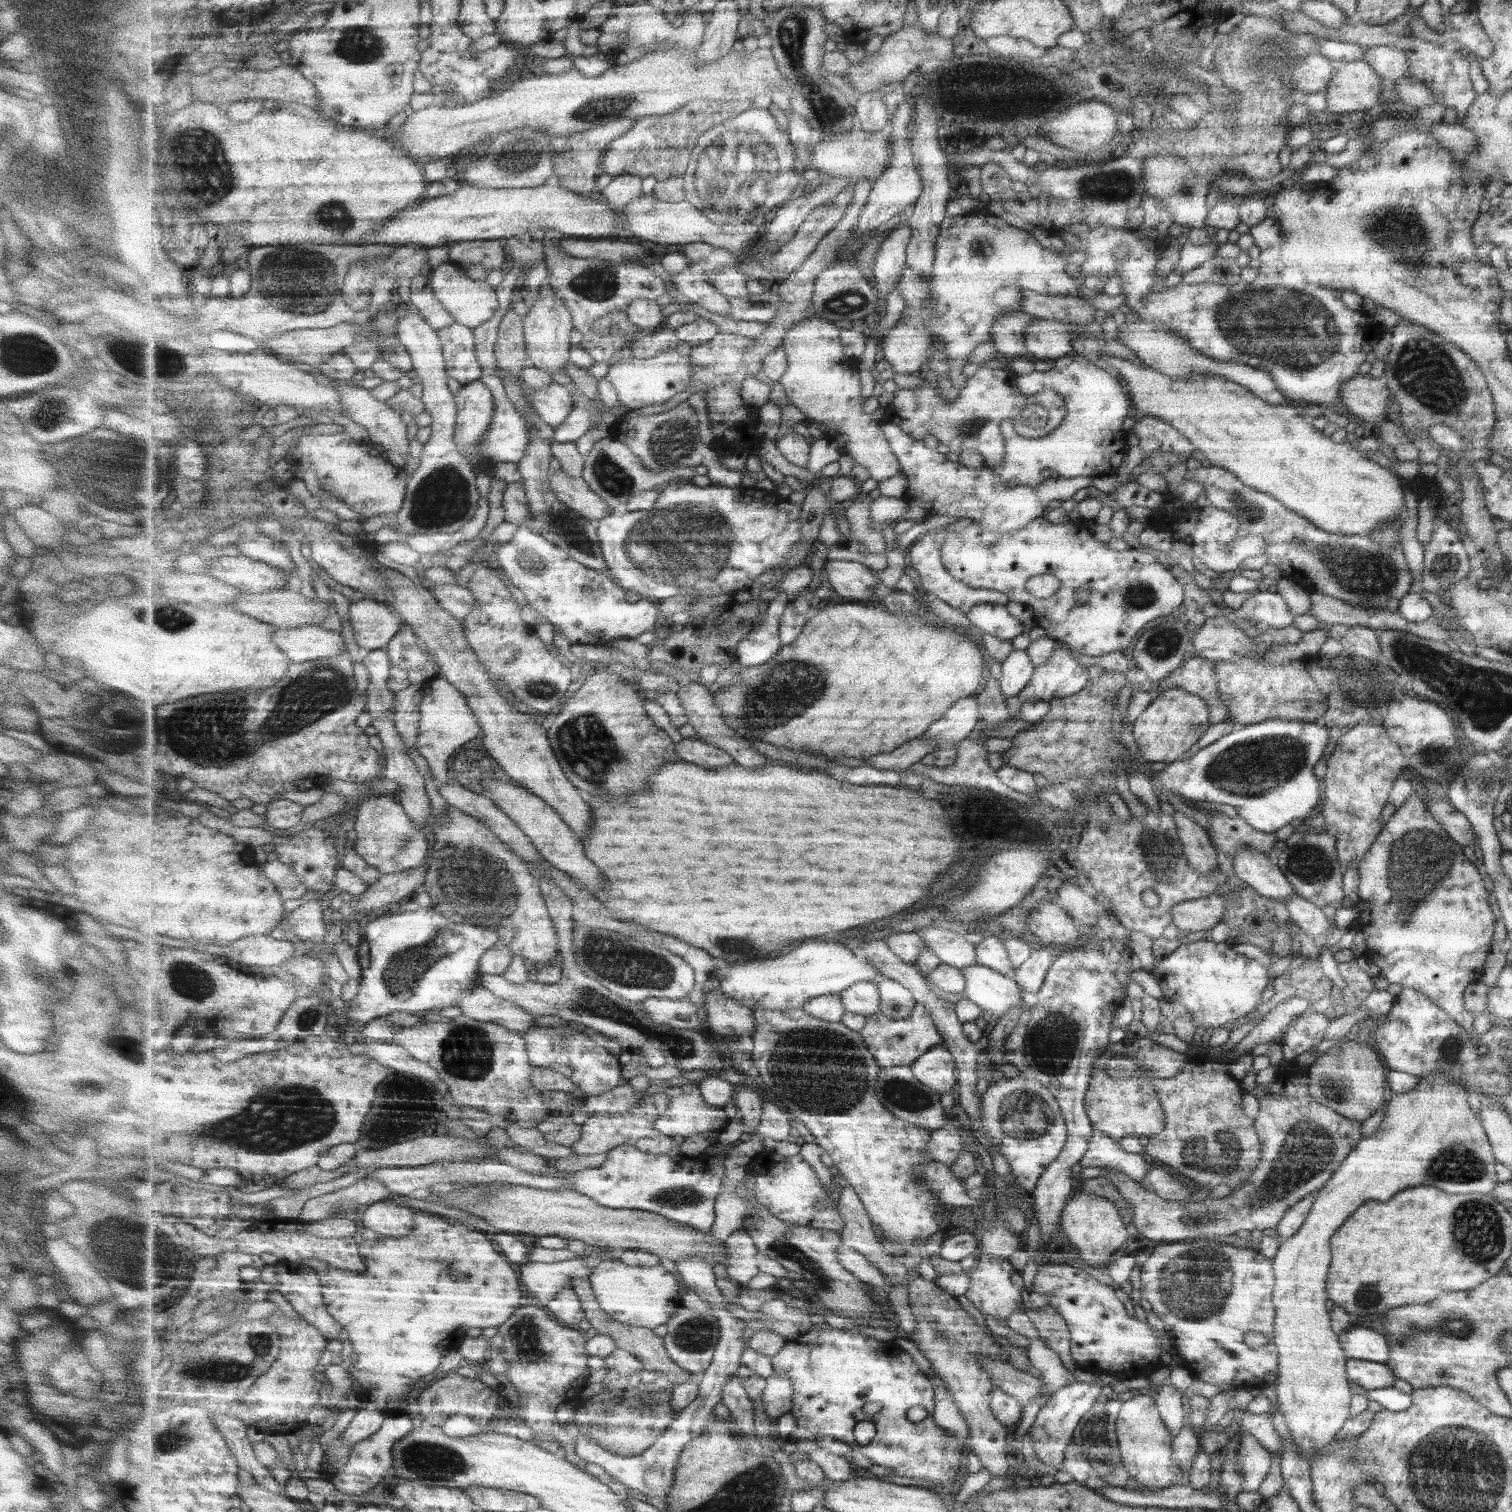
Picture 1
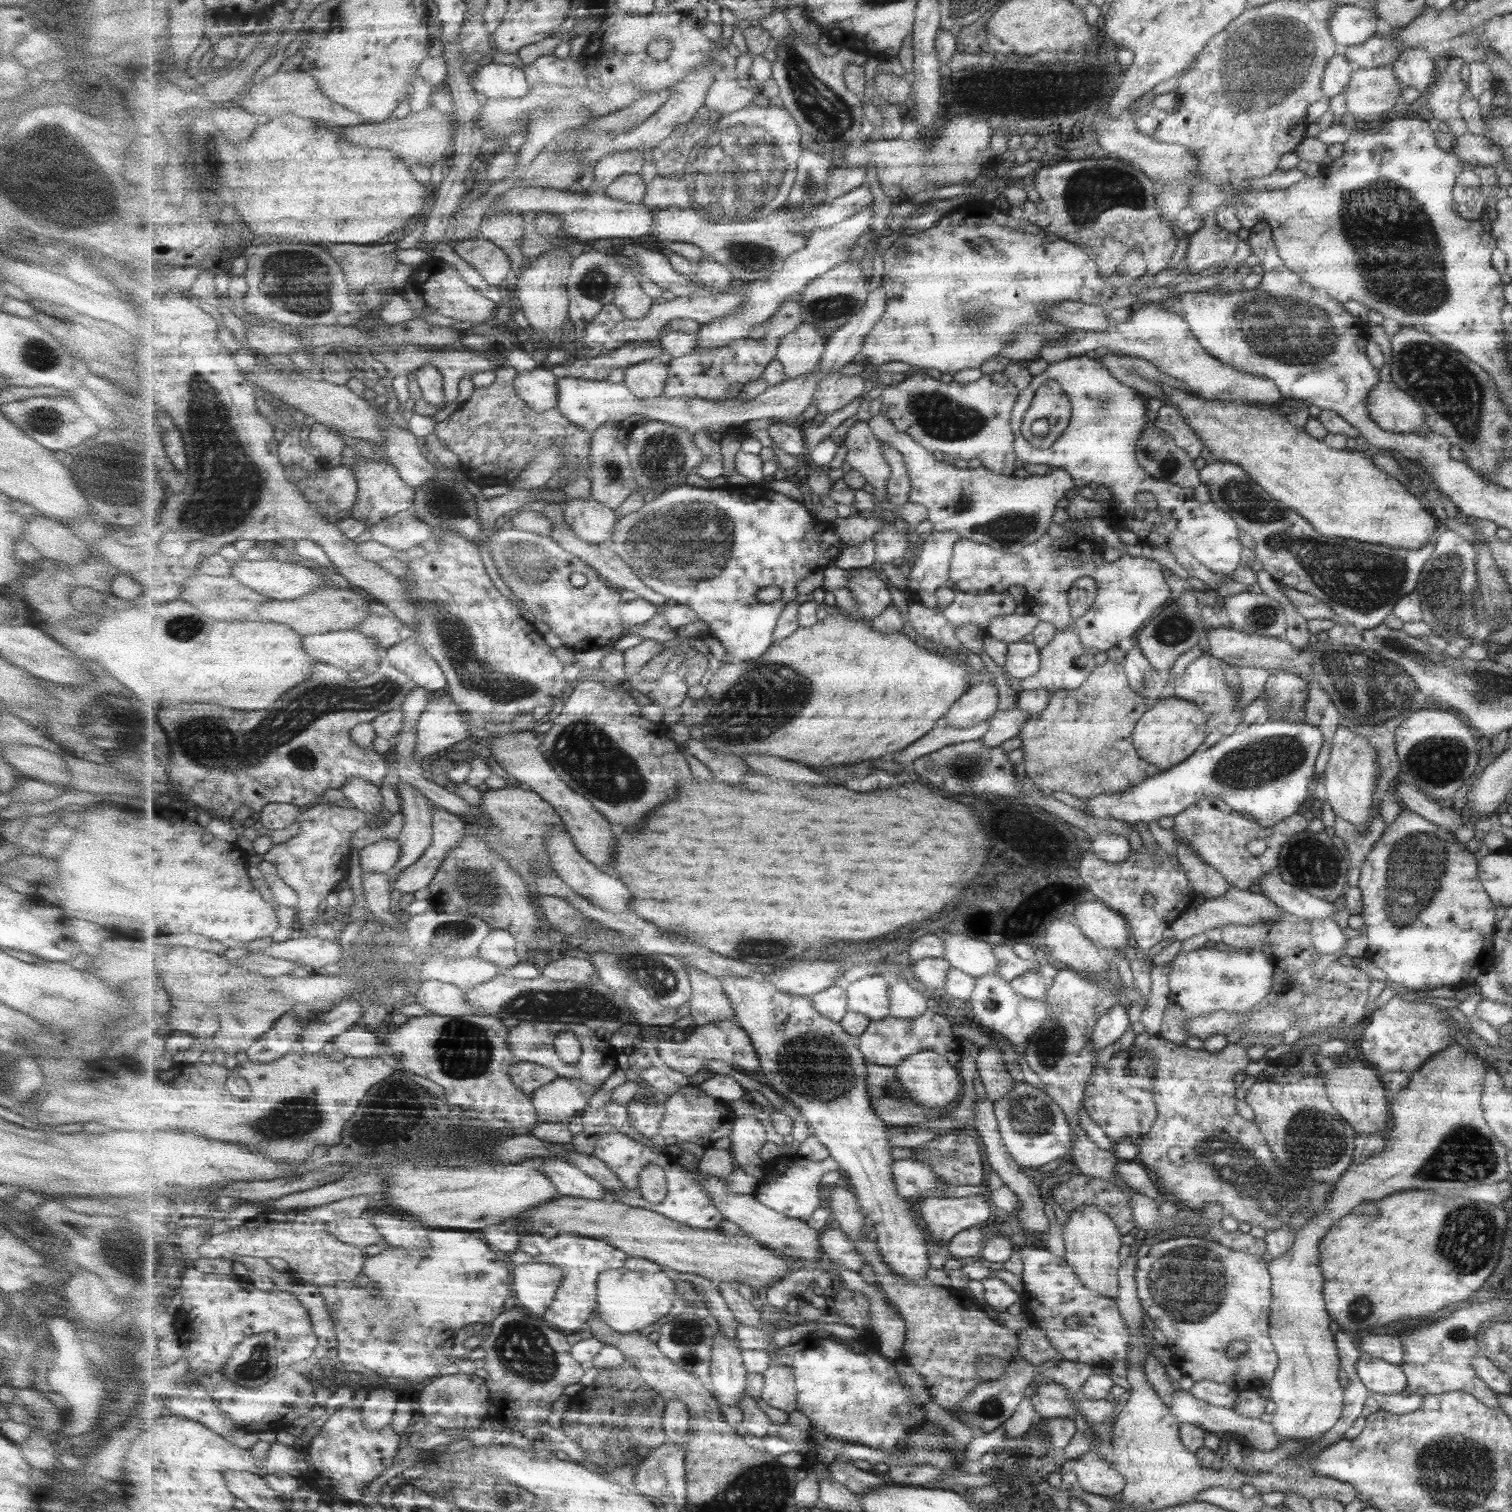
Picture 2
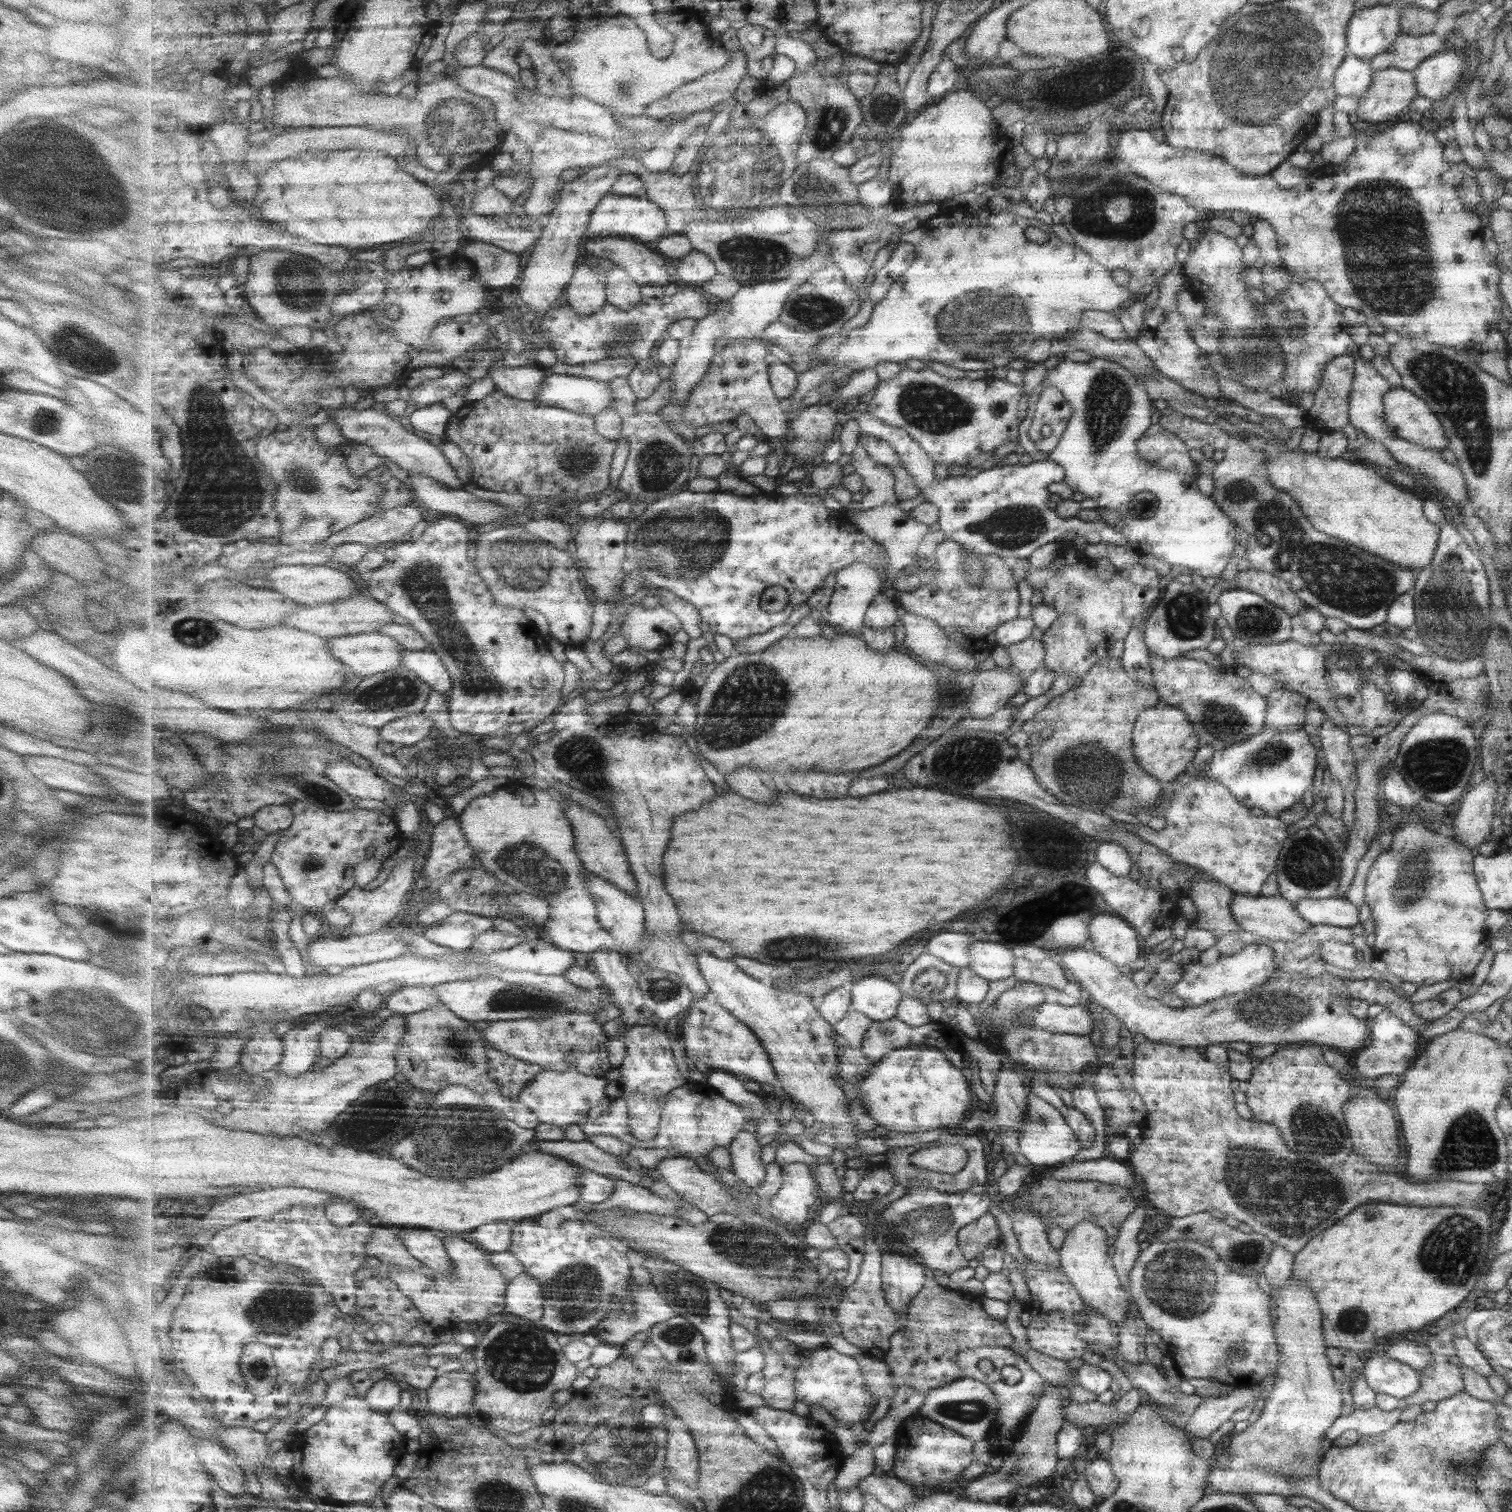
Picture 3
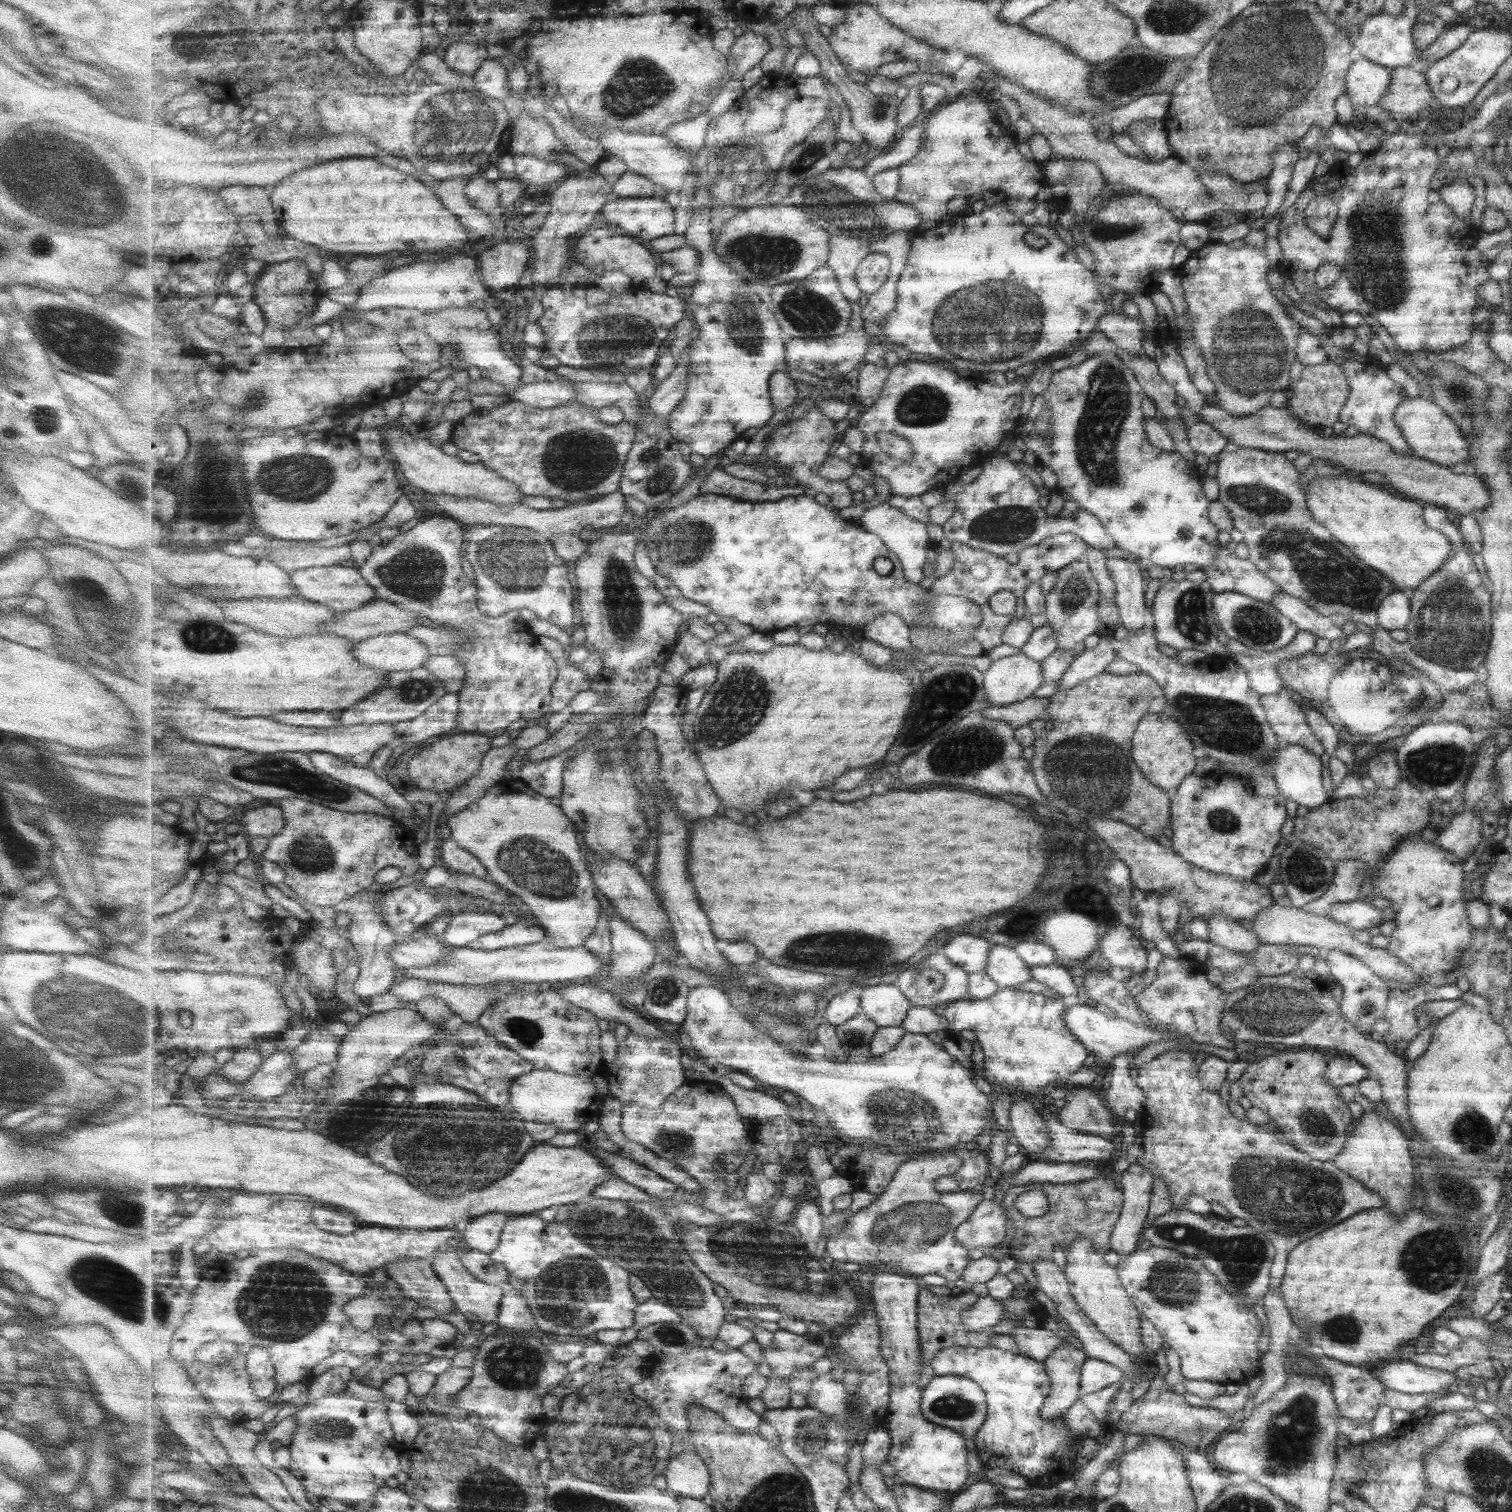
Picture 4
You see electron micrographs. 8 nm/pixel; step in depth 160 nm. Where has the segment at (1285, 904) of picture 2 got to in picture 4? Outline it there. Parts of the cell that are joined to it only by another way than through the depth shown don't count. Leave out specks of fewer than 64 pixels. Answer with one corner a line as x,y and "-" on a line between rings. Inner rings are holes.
1360,900
1337,903
1329,907
1325,917
1337,924
1347,926
1350,930
1367,930
1371,927
1379,927
1383,923
1380,910

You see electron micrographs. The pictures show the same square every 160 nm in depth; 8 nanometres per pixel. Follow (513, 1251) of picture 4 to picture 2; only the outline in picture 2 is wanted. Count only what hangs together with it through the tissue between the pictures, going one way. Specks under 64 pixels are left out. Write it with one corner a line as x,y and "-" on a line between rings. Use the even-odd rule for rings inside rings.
535,1231
527,1232
522,1234
520,1244
519,1249
535,1257
537,1263
557,1267
563,1271
559,1292
555,1294
555,1301
551,1303
542,1319
554,1330
567,1330
567,1332
581,1330
583,1326
587,1326
591,1317
598,1313
597,1282
599,1276
603,1272
626,1267
627,1260
631,1258
603,1239
587,1238
570,1232
558,1233
552,1238
546,1238

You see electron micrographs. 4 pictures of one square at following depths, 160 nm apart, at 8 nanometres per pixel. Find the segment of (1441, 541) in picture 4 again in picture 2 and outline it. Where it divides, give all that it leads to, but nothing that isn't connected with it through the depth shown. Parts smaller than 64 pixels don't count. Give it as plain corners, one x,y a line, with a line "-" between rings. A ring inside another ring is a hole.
1162,386
1162,391
1170,400
1169,405
1173,405
1182,414
1185,424
1209,450
1209,461
1225,461
1241,466
1269,497
1294,510
1317,534
1403,550
1417,550
1438,535
1436,528
1440,518
1425,508
1395,478
1377,469
1365,450
1351,445
1345,450
1333,450
1321,440
1311,438
1303,428
1295,428
1292,419
1287,419
1275,408
1271,411
1255,403
1205,400
1168,386

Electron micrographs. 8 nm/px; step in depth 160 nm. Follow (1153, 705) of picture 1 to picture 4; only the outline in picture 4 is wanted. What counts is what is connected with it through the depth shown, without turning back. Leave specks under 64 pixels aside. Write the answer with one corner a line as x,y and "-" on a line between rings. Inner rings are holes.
1147,713
1139,720
1139,724
1131,736
1131,760
1151,785
1165,792
1177,789
1183,779
1192,774
1195,765
1189,737
1174,718
1162,713

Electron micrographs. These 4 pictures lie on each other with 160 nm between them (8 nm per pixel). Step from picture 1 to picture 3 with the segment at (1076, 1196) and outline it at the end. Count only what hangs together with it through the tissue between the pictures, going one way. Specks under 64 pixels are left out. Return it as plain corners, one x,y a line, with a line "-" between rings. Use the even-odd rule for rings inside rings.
1083,1220
1066,1231
1066,1237
1058,1251
1059,1270
1071,1282
1079,1297
1087,1307
1095,1311
1097,1315
1103,1315
1105,1319
1119,1325
1127,1315
1127,1295
1117,1276
1111,1267
1111,1259
1107,1256
1109,1240
1106,1238
1106,1231
1093,1222

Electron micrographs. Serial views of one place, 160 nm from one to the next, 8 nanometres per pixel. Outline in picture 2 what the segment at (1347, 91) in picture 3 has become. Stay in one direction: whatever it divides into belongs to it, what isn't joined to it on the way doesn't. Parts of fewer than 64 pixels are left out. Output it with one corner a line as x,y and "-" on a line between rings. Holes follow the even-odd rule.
1336,52
1334,56
1326,62
1322,72
1321,94
1322,97
1330,99
1339,95
1345,90
1349,77
1353,71
1353,66
1343,56

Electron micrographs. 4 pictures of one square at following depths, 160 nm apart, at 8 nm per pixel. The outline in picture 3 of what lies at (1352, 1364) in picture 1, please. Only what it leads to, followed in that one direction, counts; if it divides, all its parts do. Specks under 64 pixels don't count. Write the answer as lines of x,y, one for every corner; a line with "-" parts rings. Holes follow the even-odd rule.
1384,1353
1371,1354
1364,1360
1362,1375
1365,1384
1376,1394
1391,1396
1400,1402
1416,1393
1419,1387
1419,1373
1410,1366
1389,1358

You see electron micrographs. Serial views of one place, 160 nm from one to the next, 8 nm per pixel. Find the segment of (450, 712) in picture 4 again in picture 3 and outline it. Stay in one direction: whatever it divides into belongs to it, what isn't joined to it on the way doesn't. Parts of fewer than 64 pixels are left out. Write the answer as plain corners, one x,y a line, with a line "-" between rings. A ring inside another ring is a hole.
419,713
393,720
380,728
380,738
390,744
410,747
428,738
436,726
435,720

